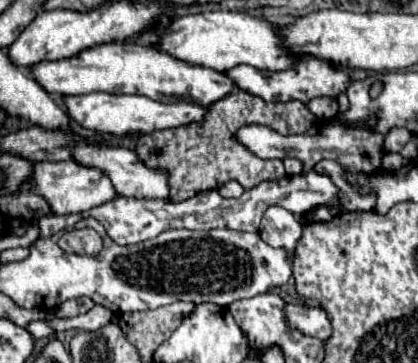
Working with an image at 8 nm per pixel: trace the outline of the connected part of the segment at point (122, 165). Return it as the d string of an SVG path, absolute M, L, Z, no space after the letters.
M78 136L74 146L74 160L84 166L94 166L104 170L114 182L118 196L134 196L134 198L168 198L170 196L170 174L162 168L146 168L142 160L138 160L134 150L118 148L118 146L88 146Z

